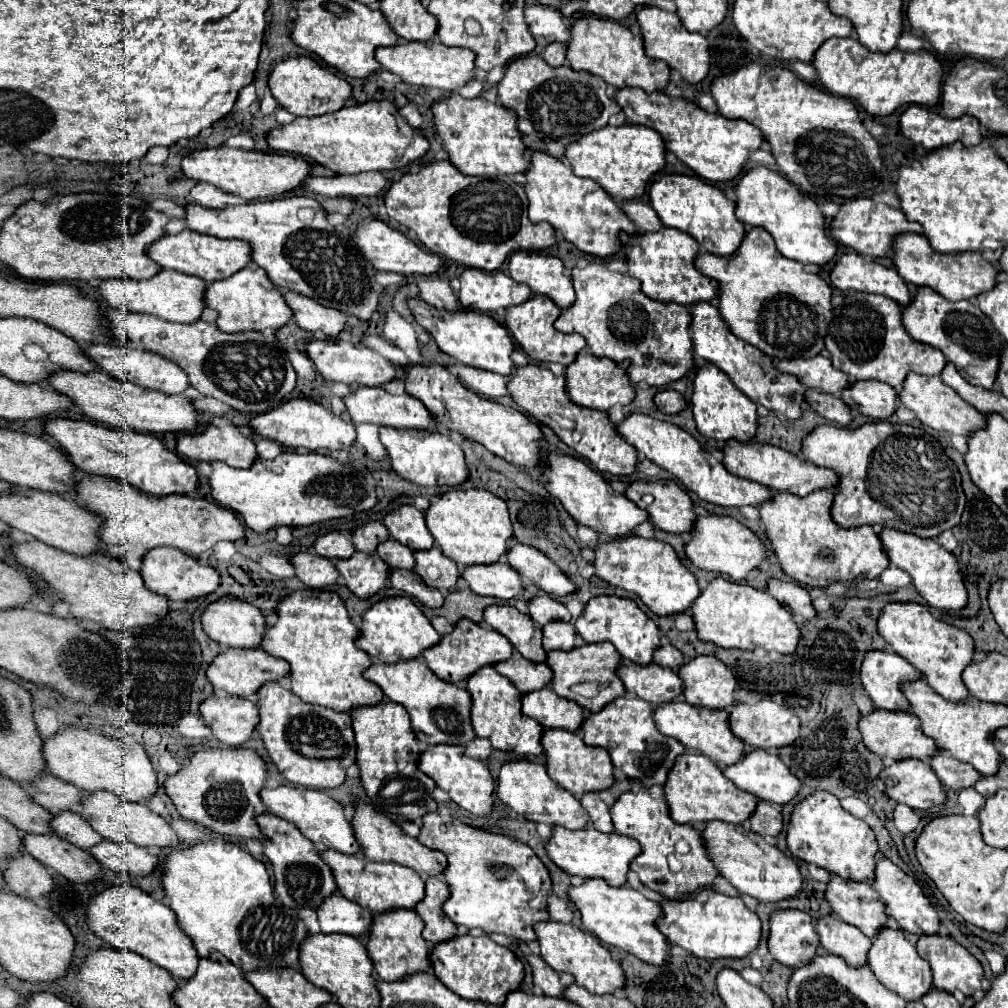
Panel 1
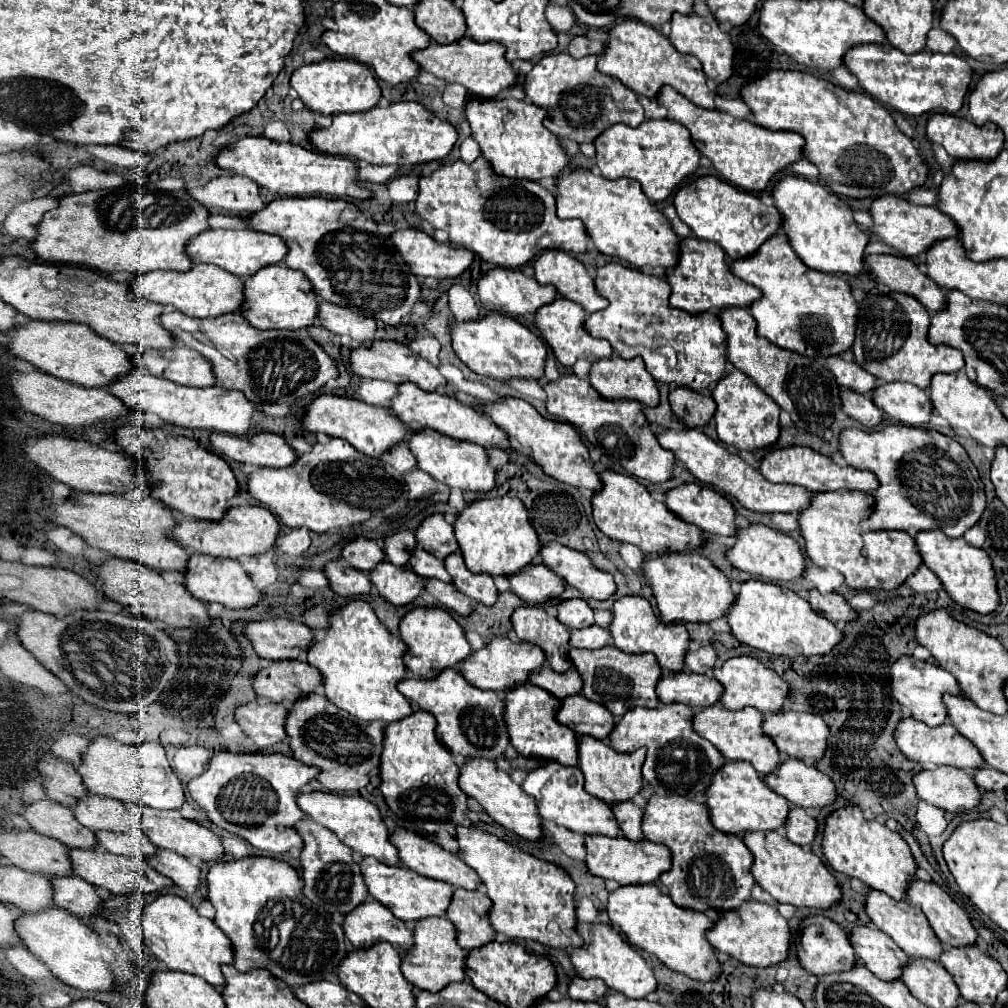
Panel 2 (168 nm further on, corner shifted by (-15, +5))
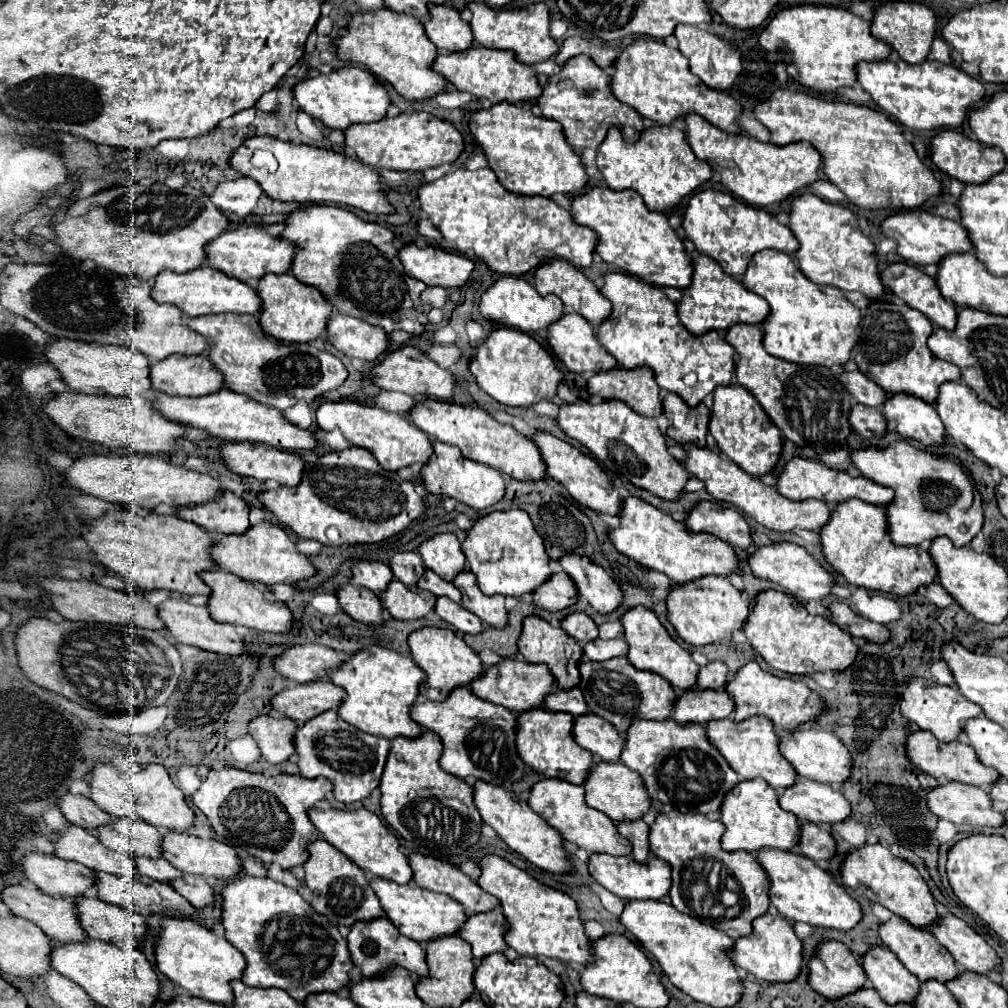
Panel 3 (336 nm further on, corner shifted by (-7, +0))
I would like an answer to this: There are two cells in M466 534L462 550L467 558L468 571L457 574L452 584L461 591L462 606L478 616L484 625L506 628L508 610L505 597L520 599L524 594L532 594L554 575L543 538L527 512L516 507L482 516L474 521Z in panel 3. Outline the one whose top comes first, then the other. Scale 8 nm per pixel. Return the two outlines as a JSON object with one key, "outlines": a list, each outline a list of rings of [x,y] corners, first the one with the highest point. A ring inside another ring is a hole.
{"outlines":[[[[516,507],[506,512],[492,512],[474,521],[472,528],[466,532],[467,537],[462,542],[462,550],[467,558],[468,571],[476,576],[480,592],[487,596],[514,596],[520,599],[524,594],[532,594],[543,582],[554,575],[549,567],[550,556],[545,549],[543,538],[537,532],[534,522],[522,509]]],[[[471,571],[457,574],[453,585],[461,591],[462,606],[478,616],[484,625],[492,628],[506,628],[508,626],[508,610],[505,608],[505,597],[502,595],[487,596],[480,592],[476,576]]]]}

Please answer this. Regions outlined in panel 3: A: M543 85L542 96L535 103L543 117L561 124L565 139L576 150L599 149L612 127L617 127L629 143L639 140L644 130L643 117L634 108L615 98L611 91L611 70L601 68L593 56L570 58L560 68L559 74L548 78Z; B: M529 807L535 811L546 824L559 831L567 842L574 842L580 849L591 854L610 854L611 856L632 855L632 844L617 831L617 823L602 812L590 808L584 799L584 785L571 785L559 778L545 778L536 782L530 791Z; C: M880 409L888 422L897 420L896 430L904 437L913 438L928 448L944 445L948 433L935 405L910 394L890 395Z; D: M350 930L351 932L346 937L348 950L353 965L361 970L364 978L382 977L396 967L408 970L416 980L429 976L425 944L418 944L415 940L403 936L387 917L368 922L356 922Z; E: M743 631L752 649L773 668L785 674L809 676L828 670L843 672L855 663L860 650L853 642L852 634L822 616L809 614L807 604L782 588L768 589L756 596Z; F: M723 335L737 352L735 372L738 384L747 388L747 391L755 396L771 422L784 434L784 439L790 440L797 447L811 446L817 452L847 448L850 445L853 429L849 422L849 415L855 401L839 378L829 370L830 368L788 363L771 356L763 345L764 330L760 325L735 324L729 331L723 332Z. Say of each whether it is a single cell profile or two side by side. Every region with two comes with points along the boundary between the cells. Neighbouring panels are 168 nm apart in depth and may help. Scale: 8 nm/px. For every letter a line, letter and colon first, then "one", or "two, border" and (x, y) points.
A: one
B: one
C: one
D: one
E: one
F: one

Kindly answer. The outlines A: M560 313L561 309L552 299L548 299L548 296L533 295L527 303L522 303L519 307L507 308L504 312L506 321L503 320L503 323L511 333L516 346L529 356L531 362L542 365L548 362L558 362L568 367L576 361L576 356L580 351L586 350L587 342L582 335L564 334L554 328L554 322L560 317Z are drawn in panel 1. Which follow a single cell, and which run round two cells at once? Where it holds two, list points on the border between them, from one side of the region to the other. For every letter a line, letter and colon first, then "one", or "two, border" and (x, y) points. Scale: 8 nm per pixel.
A: one

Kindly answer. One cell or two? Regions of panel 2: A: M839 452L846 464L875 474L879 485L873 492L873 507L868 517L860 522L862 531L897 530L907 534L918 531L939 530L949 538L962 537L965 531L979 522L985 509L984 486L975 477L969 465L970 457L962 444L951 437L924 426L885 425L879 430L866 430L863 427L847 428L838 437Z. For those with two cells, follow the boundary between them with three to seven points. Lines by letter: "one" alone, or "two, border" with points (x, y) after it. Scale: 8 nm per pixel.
A: one

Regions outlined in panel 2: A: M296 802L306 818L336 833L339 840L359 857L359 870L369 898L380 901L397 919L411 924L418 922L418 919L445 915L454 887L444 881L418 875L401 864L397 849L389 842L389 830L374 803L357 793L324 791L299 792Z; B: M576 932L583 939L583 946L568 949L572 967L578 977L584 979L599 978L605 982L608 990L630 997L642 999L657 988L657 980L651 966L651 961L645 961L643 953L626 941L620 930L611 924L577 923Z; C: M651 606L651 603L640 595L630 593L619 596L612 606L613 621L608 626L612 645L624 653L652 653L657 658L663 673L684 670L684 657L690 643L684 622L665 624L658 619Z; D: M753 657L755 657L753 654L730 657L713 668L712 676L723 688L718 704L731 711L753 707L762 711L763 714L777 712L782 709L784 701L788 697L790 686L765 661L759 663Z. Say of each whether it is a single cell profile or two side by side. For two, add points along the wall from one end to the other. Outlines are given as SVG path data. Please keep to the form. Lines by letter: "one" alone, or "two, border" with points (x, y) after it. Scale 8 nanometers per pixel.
A: two, border (359, 857), (374, 856), (386, 864), (401, 865)
B: one
C: one
D: one

